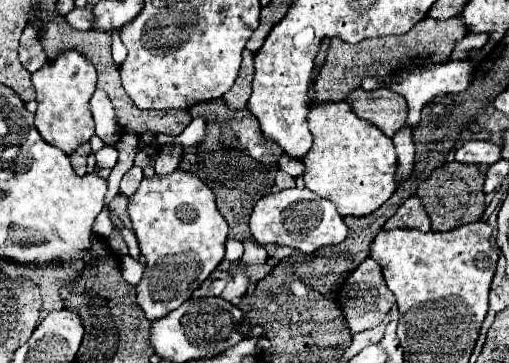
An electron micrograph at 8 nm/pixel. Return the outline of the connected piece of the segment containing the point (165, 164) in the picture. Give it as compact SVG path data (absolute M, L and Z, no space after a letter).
M163 144L155 156L155 174L165 176L167 172L173 172L179 162L181 162L181 146L173 146L173 144Z

